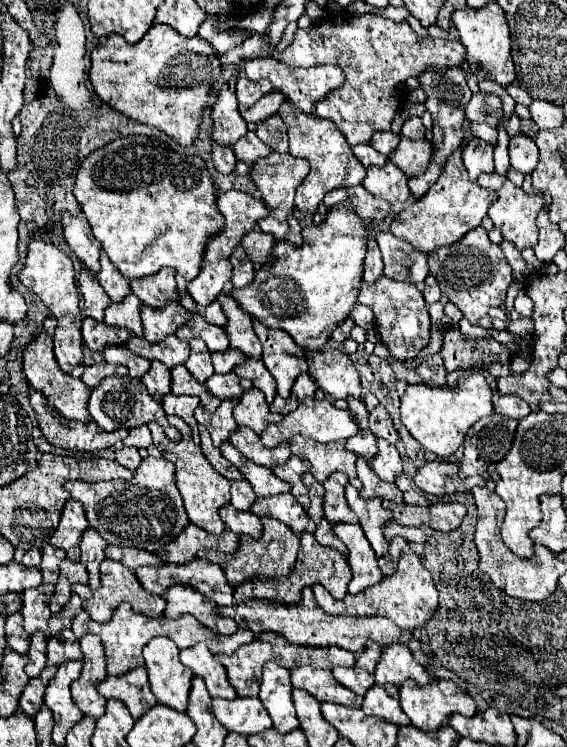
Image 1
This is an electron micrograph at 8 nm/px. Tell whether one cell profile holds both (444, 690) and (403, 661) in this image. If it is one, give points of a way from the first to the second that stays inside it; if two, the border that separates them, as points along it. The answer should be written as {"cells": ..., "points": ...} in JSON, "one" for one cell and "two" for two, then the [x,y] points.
{"cells":"two","points":[[399,687],[401,687],[401,684],[404,684],[407,680],[410,679],[417,682],[417,684],[424,686],[427,685],[432,678]]}

